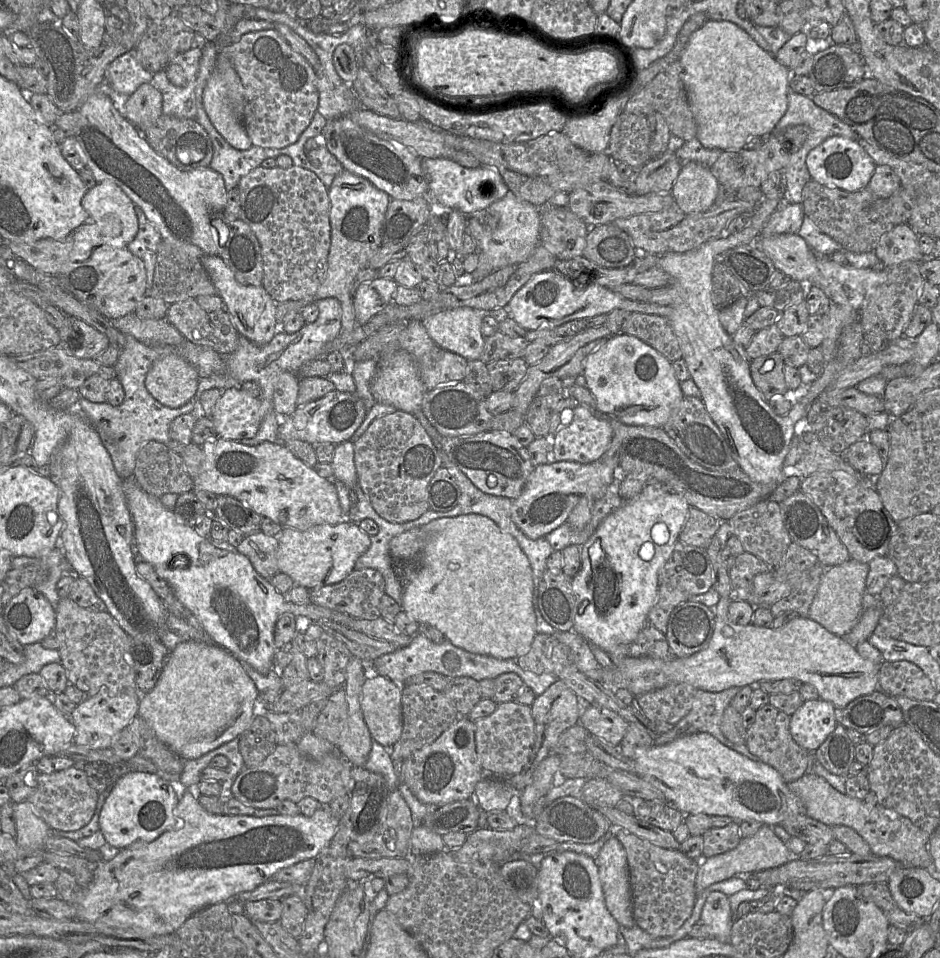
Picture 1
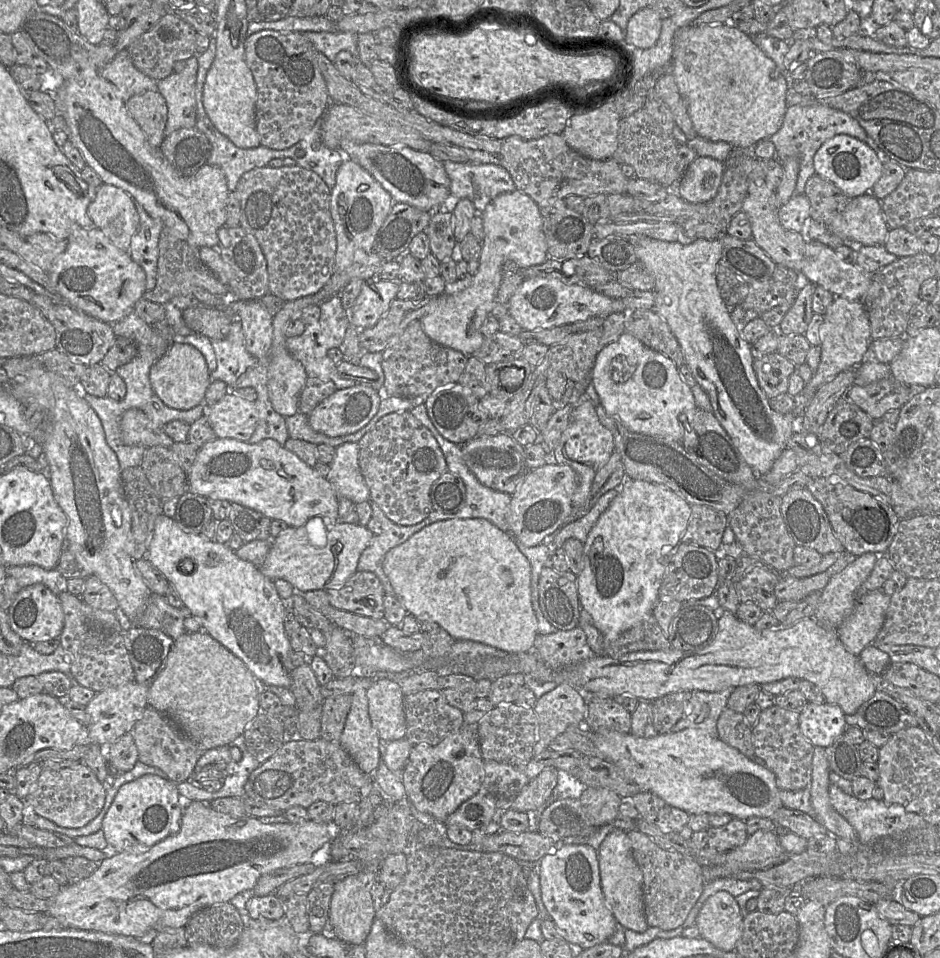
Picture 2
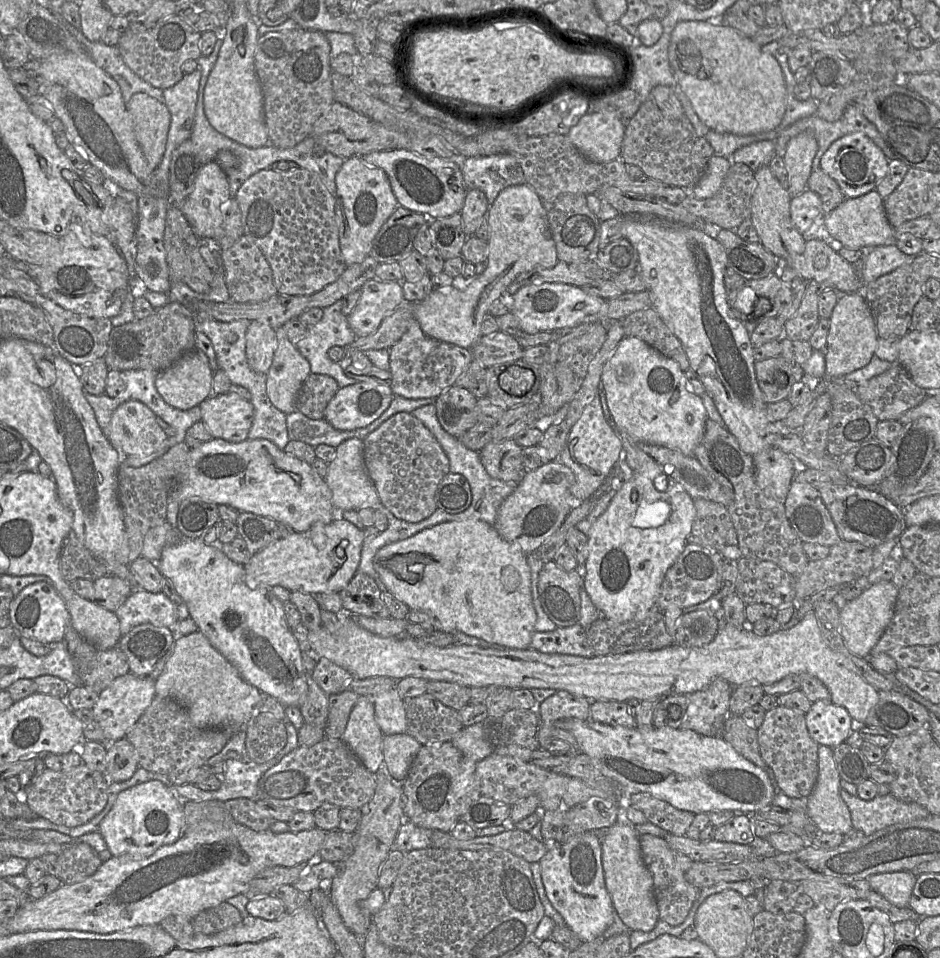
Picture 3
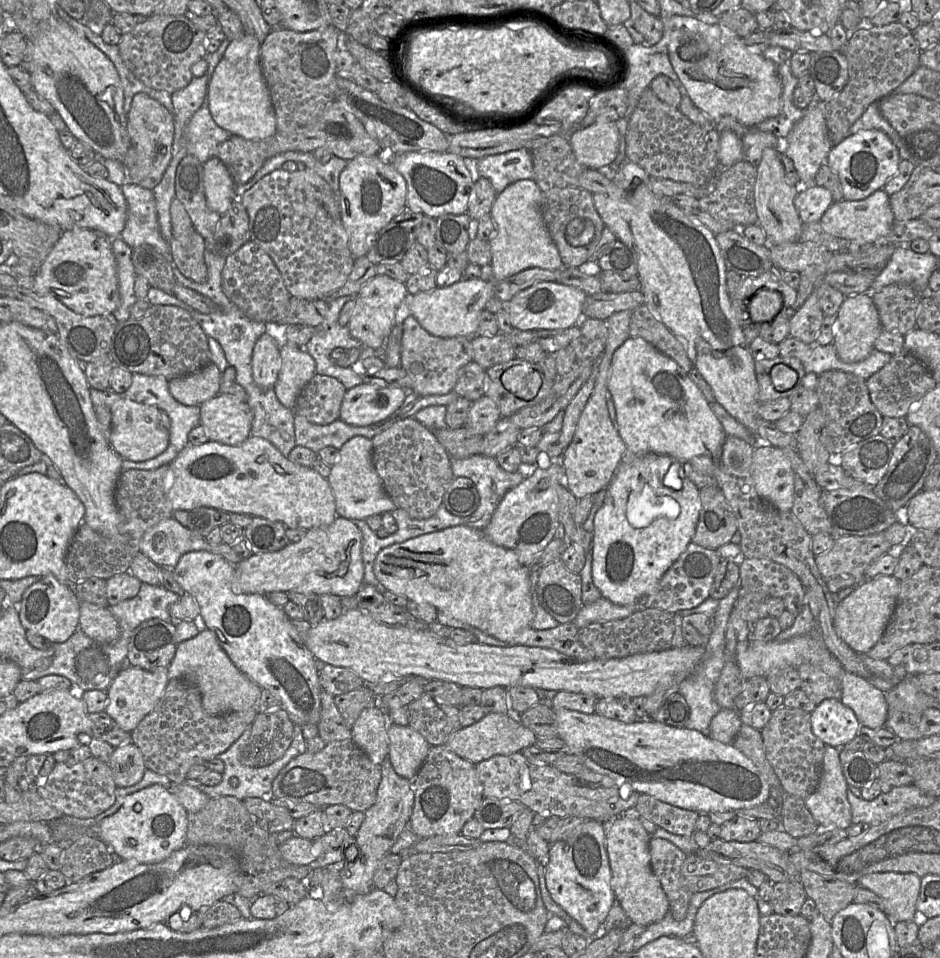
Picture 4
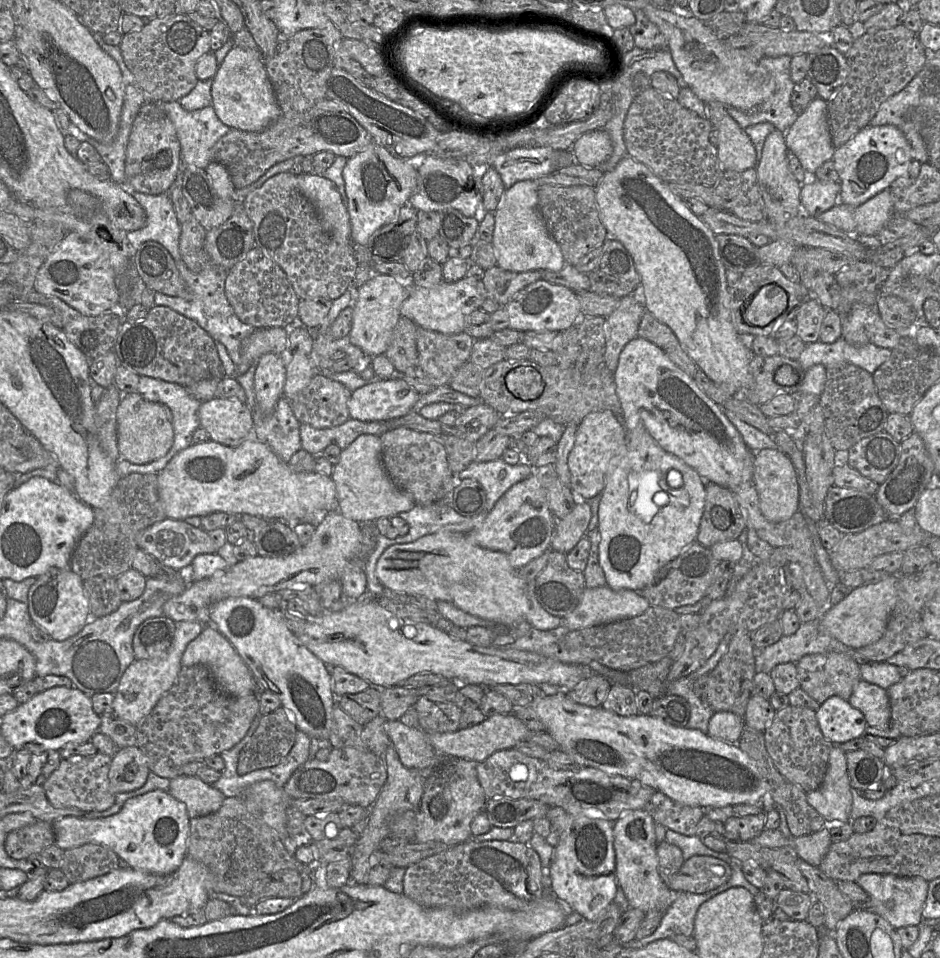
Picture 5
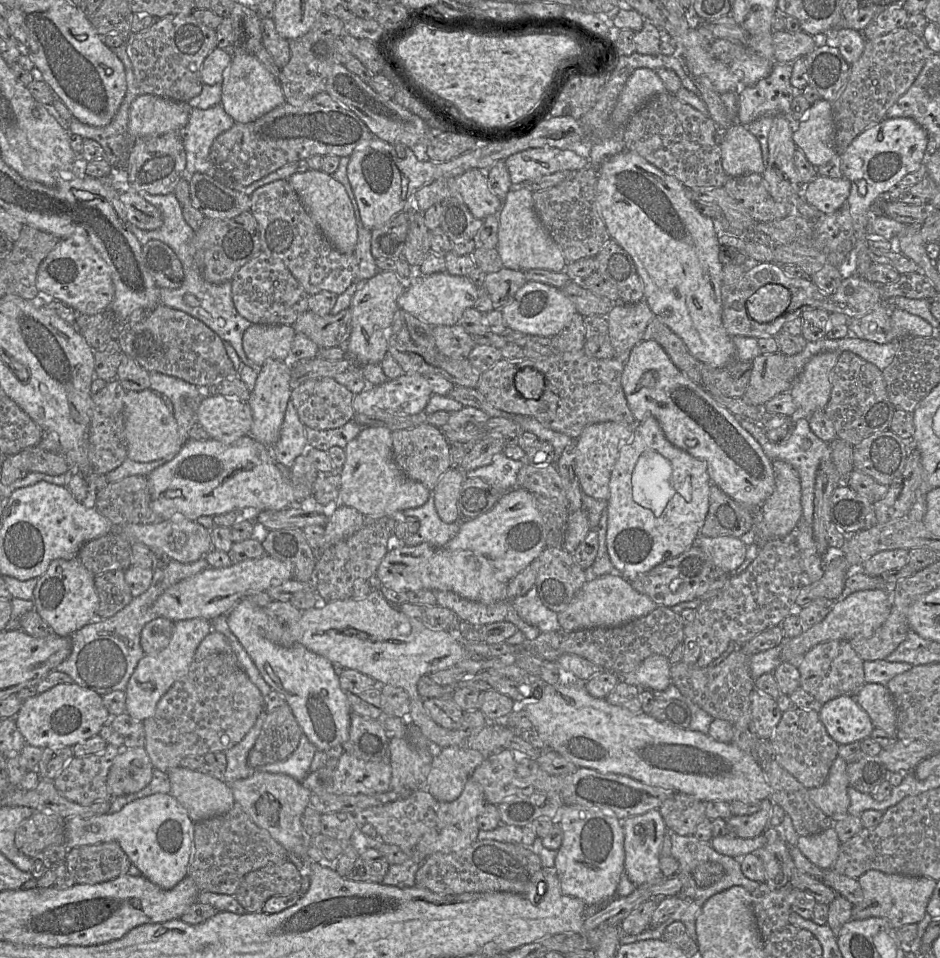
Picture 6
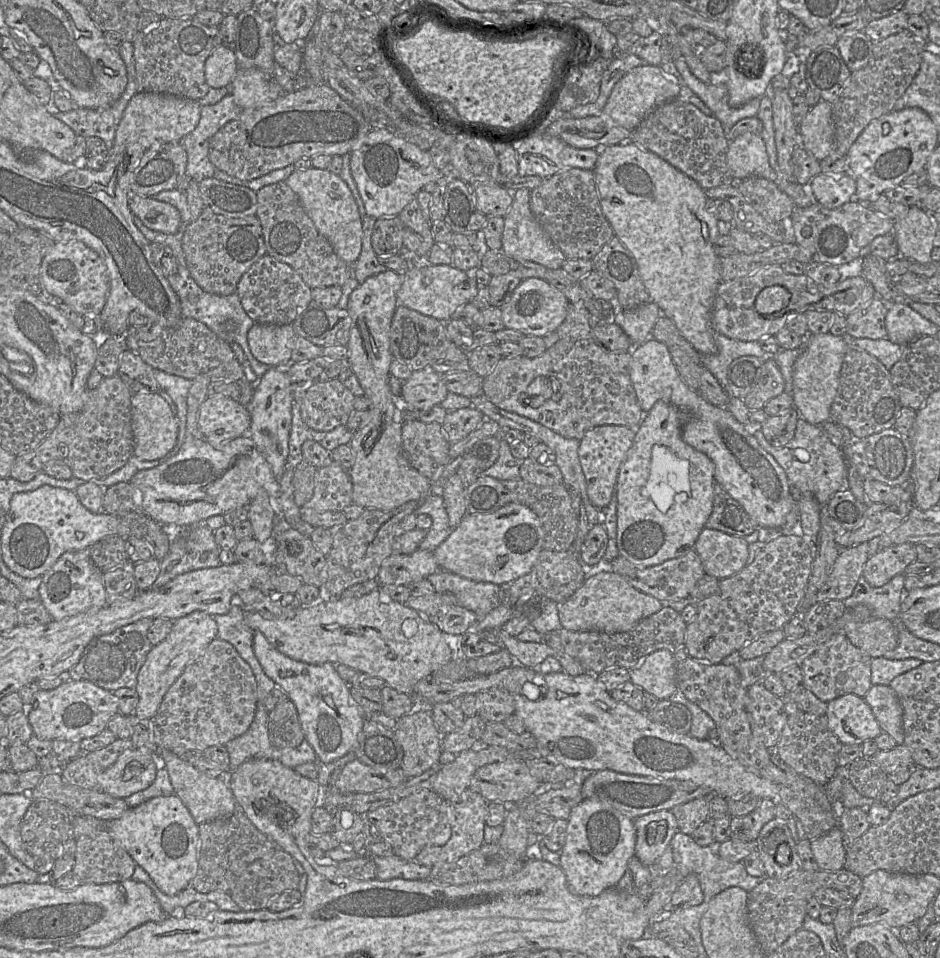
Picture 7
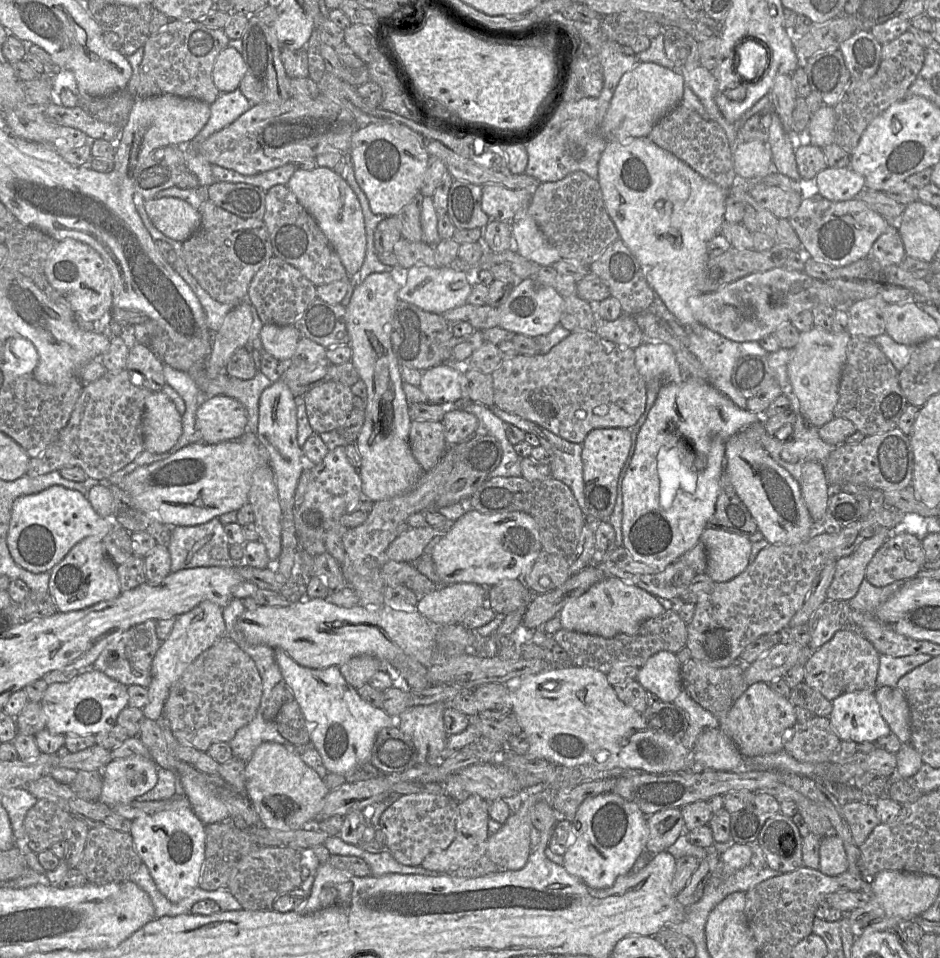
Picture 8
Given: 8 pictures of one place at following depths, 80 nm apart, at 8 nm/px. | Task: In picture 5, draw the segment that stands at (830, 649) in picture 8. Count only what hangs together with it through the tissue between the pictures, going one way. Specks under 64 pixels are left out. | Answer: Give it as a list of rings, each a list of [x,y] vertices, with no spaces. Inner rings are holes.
[[[842,653],[807,654],[796,668],[799,687],[819,704],[831,696],[848,700],[861,680],[860,664]]]

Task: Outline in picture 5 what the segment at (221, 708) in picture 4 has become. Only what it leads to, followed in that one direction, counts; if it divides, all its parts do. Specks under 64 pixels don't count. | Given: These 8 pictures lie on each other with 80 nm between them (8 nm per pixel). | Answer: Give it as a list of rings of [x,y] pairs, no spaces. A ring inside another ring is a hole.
[[[212,625],[204,627],[201,634],[187,645],[181,664],[182,667],[198,664],[207,666],[211,671],[216,689],[221,693],[233,697],[244,697],[256,693],[257,682],[251,671],[229,640]]]

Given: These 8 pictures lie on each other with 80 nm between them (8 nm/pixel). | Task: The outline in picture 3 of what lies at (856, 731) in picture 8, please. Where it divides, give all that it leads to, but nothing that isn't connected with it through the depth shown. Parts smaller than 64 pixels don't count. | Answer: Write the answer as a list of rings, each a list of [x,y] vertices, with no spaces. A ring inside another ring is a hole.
[[[819,700],[812,703],[811,708],[805,714],[806,725],[811,738],[819,745],[832,749],[845,742],[853,730],[852,717],[846,708],[835,705],[830,701]]]

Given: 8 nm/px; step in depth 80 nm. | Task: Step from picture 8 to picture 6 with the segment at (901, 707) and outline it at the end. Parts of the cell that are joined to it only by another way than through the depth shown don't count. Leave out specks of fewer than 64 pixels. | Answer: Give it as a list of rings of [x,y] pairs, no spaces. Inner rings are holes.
[[[865,683],[855,699],[870,716],[874,728],[882,729],[889,736],[896,737],[897,709],[887,686]]]

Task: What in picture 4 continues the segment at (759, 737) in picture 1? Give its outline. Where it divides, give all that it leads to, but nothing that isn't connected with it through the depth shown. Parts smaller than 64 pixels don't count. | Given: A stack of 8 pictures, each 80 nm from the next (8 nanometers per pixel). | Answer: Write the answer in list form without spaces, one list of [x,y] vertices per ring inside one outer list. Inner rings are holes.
[[[781,706],[772,711],[768,723],[760,730],[764,752],[777,774],[785,793],[806,799],[818,787],[823,768],[825,744],[814,735],[811,713]]]

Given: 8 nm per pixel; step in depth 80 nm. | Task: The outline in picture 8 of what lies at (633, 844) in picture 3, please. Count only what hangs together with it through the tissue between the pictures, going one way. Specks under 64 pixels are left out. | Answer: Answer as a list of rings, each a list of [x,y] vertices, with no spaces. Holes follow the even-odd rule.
[[[680,808],[665,809],[647,816],[649,835],[645,850],[652,854],[666,851],[685,831]]]

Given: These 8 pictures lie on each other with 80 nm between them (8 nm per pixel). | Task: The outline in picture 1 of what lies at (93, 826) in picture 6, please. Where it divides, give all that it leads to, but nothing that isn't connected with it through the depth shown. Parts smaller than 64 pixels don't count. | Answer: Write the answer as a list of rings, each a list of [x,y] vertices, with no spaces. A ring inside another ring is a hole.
[[[129,772],[120,777],[99,814],[99,830],[110,849],[120,851],[136,842],[153,842],[167,830],[174,828],[178,792],[176,783],[148,772]]]

